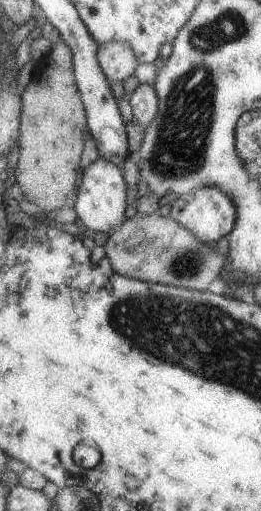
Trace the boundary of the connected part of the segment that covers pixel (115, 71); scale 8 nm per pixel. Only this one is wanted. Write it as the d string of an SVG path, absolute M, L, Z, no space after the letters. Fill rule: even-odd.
M110 41L99 45L98 61L108 81L122 81L134 75L138 67L138 57L130 45L124 41Z

